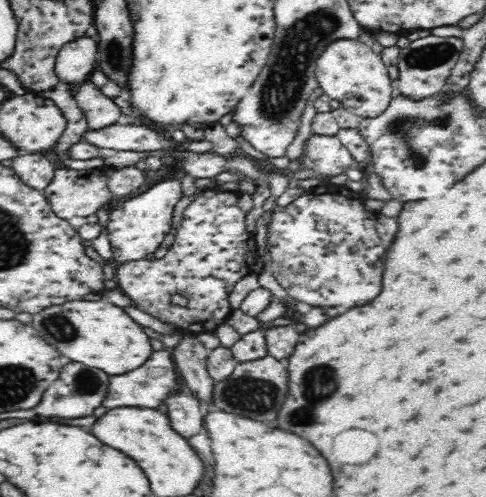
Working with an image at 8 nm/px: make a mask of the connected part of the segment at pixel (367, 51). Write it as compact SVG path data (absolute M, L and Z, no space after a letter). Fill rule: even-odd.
M335 39L317 58L316 78L322 93L341 102L342 108L363 118L375 118L384 113L393 98L392 79L381 56L358 39Z

